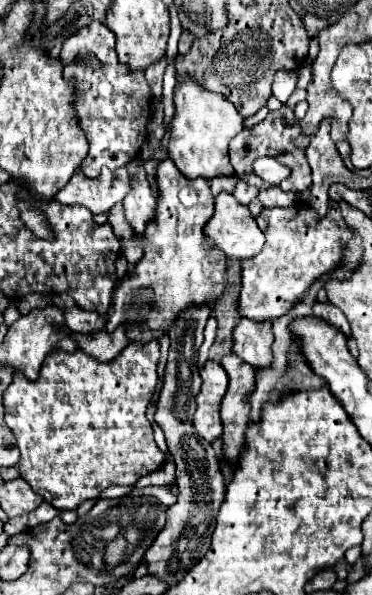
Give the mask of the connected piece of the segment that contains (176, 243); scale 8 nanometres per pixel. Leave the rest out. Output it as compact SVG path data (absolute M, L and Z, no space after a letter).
M163 160L155 170L155 184L159 188L157 198L157 210L155 216L147 222L145 228L145 256L135 266L135 272L131 272L125 280L119 282L113 304L107 320L107 330L125 324L127 334L131 340L149 340L159 338L161 332L169 332L169 326L173 324L173 318L185 308L189 308L193 302L215 302L227 284L227 272L225 272L225 254L213 246L203 234L203 228L207 220L213 216L213 194L209 188L209 182L205 178L189 180L185 178L177 166L173 166L173 160Z

